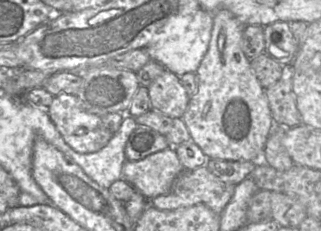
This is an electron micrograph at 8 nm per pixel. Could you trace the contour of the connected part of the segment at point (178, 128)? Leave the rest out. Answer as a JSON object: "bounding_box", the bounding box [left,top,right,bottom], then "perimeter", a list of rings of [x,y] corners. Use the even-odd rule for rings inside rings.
{"bounding_box":[135,109,191,147],"perimeter":[[[153,109],[135,118],[138,125],[147,126],[162,134],[168,141],[170,147],[191,140],[190,133],[181,118],[171,118]]]}

